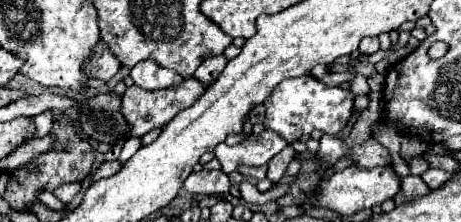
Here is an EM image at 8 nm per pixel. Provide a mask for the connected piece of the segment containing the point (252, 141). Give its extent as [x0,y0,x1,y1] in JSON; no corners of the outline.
[214,129,288,173]

